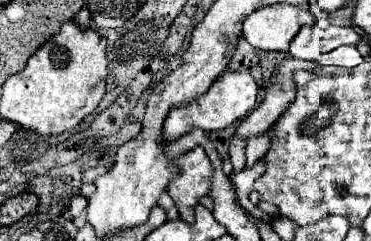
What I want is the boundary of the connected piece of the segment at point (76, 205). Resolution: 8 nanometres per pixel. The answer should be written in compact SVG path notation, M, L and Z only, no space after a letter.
M72 196L70 198L70 206L68 206L68 212L74 216L74 218L78 218L78 216L82 216L82 212L86 210L86 204L88 204L88 200L84 198L84 196Z

